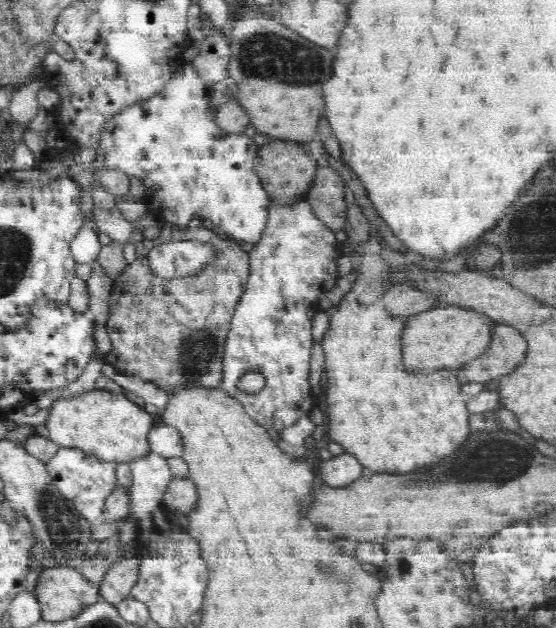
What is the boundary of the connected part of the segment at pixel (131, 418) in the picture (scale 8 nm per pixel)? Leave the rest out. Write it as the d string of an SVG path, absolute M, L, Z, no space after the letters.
M93 390L72 399L53 403L46 425L49 439L61 447L78 448L96 459L126 463L151 452L148 437L159 422L158 414L148 413L124 394Z

